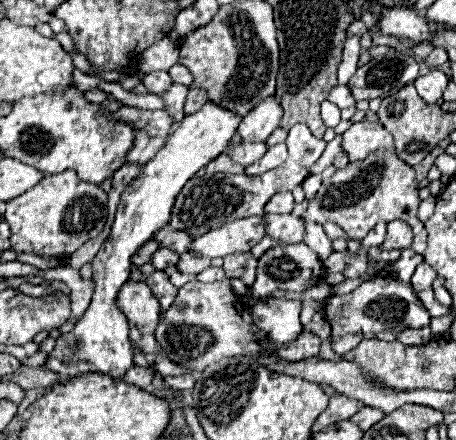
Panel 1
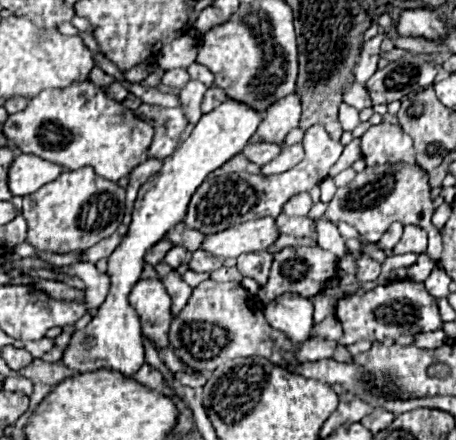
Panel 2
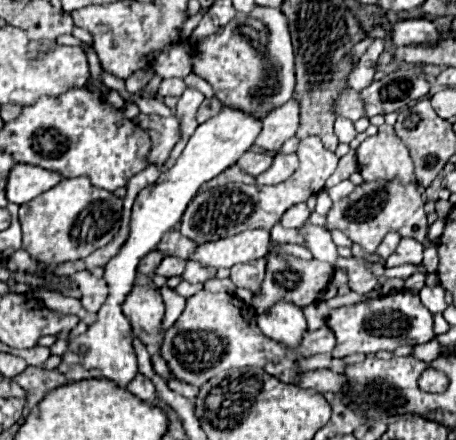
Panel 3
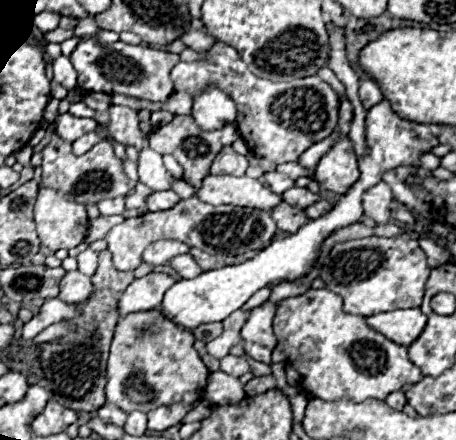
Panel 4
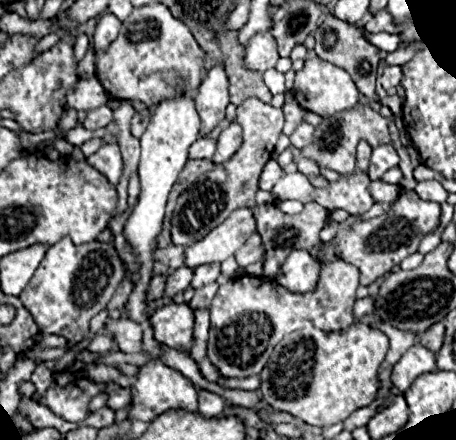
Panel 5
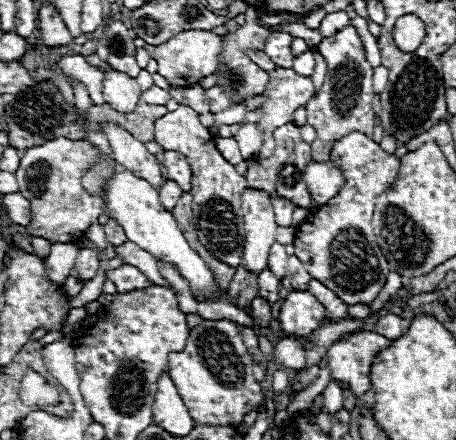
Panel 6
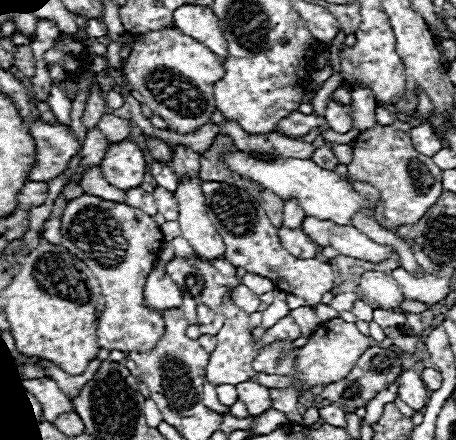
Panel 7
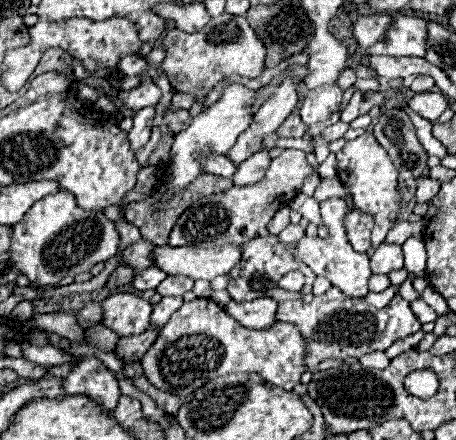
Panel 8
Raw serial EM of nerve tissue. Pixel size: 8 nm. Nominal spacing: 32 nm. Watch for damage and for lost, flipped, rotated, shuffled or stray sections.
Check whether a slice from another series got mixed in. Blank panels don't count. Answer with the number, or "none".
none

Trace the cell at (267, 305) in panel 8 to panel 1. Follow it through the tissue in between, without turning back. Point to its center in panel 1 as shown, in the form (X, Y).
(279, 319)

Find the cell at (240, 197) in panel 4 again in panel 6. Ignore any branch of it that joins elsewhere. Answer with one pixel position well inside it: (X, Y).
(258, 212)

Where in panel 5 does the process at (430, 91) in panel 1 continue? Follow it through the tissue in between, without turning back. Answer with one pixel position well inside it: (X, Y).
(351, 7)

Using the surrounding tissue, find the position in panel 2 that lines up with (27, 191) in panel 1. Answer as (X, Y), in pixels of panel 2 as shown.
(43, 186)

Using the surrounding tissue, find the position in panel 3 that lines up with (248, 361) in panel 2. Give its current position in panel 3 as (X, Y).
(242, 372)

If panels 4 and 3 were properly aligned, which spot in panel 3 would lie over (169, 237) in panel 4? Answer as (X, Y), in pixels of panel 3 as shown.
(277, 183)

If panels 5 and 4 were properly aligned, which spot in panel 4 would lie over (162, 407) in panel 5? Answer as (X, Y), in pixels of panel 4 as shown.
(405, 125)

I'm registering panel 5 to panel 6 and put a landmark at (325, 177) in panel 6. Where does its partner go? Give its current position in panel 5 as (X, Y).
(299, 269)

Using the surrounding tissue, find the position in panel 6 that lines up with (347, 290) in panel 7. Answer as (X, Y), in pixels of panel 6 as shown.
(149, 106)

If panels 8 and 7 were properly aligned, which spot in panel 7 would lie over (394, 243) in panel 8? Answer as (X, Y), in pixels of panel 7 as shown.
(271, 399)

